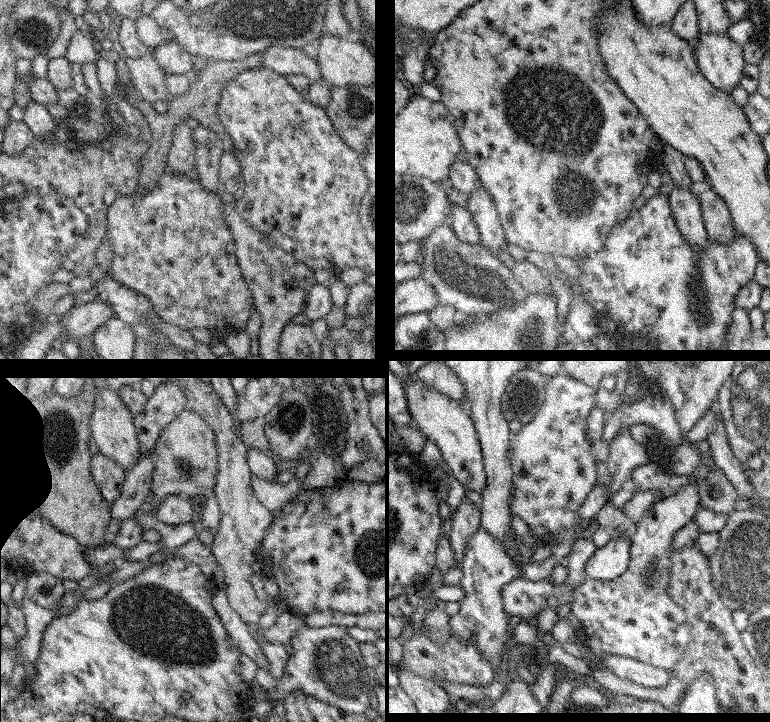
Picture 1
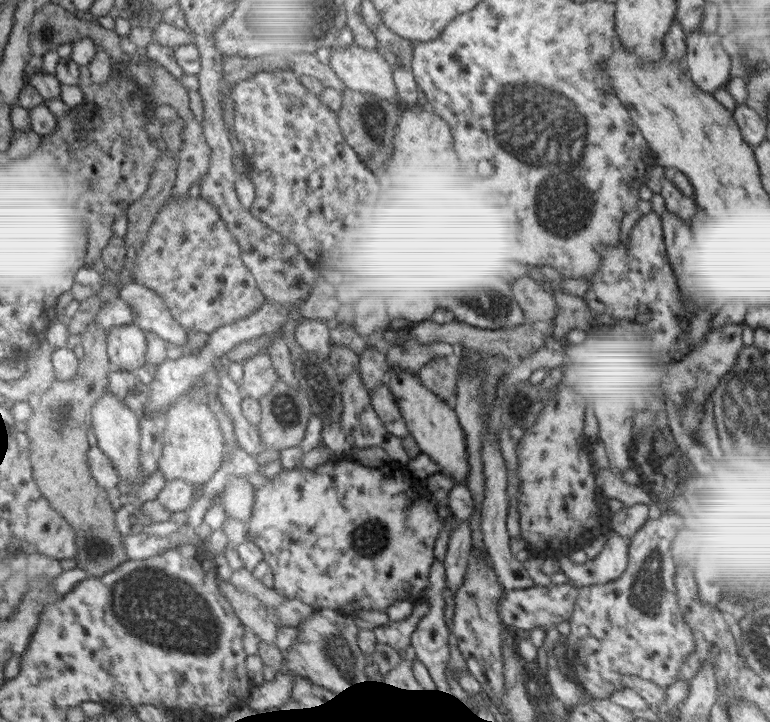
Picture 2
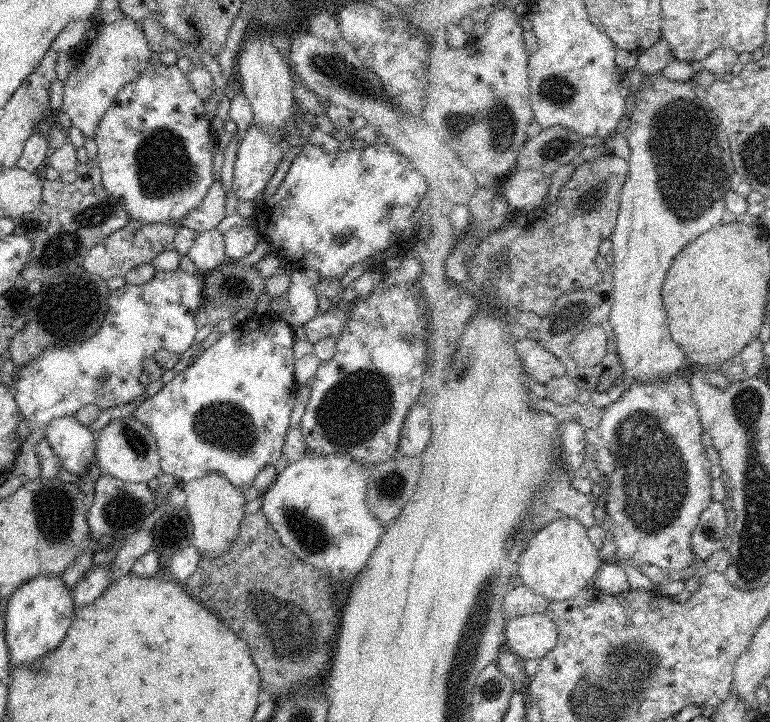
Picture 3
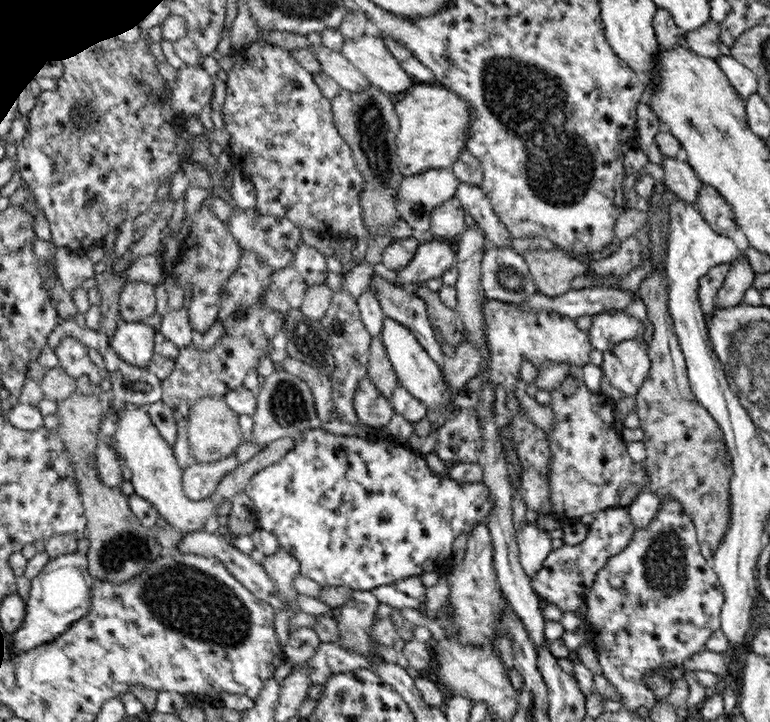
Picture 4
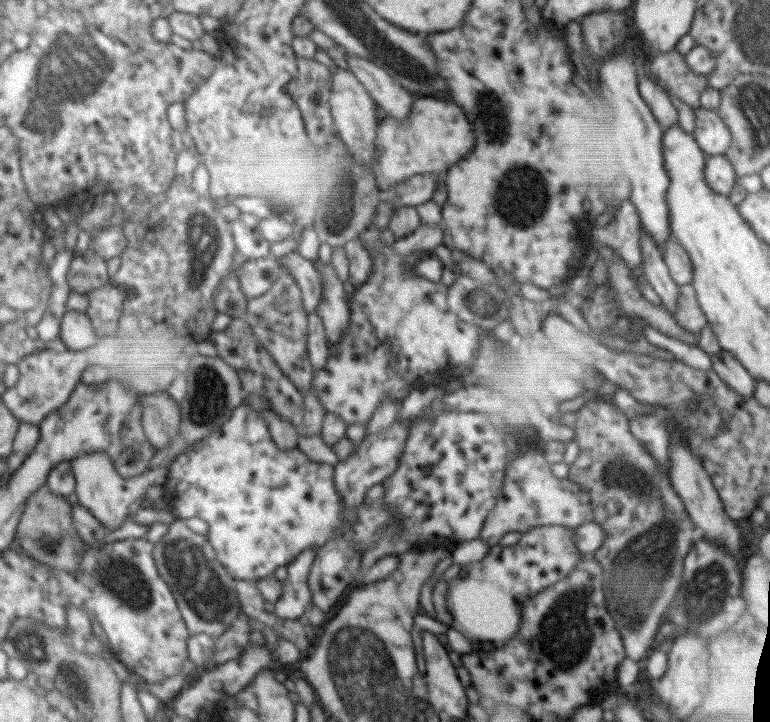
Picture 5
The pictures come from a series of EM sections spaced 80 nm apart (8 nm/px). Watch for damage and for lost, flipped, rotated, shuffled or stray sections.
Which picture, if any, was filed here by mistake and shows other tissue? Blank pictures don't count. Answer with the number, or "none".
3

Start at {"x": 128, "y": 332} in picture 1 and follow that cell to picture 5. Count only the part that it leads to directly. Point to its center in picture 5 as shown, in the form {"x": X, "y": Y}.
{"x": 78, "y": 332}

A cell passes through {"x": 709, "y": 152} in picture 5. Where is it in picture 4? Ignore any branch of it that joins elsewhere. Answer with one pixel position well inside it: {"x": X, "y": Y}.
{"x": 743, "y": 80}

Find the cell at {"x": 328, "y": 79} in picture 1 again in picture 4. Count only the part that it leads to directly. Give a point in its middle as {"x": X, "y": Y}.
{"x": 370, "y": 54}

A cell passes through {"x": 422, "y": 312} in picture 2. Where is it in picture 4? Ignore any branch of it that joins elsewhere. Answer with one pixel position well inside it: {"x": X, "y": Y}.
{"x": 433, "y": 259}

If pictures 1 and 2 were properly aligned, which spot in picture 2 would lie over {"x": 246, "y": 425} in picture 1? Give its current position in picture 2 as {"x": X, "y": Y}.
{"x": 245, "y": 408}

